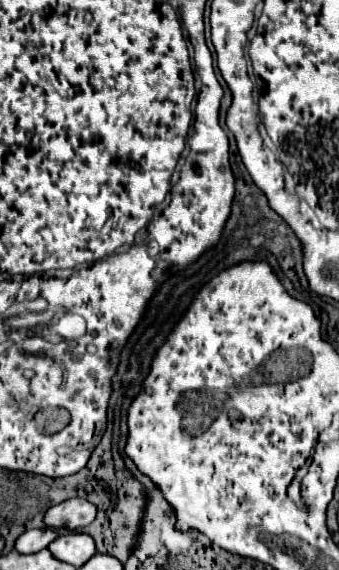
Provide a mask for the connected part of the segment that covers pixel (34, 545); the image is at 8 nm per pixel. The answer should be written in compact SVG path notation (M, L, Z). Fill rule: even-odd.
M30 529L24 531L20 535L20 539L16 541L16 551L20 553L34 553L34 551L42 551L48 547L48 543L52 543L52 539L58 539L58 531L52 529Z

